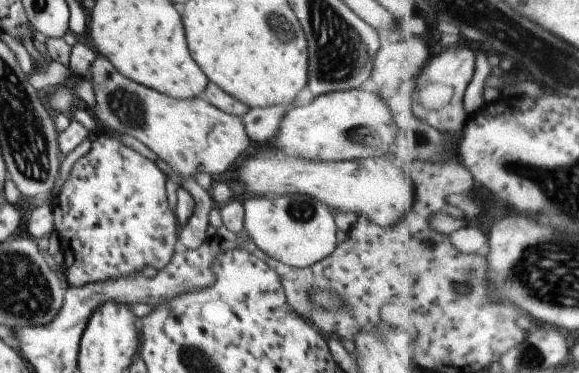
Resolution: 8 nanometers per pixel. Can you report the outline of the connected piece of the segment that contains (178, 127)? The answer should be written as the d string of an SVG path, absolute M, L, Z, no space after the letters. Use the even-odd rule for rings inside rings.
M97 57L92 65L92 83L96 94L94 117L104 127L114 129L116 133L132 135L147 145L158 157L164 160L174 173L180 177L182 186L194 200L192 215L186 225L179 228L178 248L198 249L207 240L208 214L216 205L209 191L200 187L194 179L197 173L220 175L248 149L250 137L244 127L242 116L228 115L214 105L210 105L204 96L194 99L174 99L155 89L146 87L120 75L108 59Z

